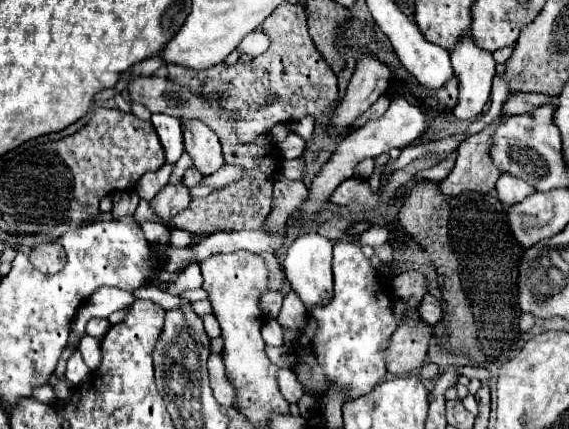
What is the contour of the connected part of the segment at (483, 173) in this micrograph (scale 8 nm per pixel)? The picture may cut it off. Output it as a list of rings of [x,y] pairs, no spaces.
[[[501,110],[501,116],[497,120],[459,144],[455,168],[439,184],[445,196],[461,196],[463,192],[491,194],[495,190],[495,182],[499,180],[501,172],[497,172],[489,160],[489,144],[493,142],[493,128],[497,128],[497,124],[501,124],[505,118],[507,114]]]

